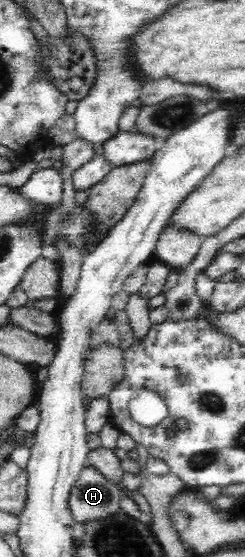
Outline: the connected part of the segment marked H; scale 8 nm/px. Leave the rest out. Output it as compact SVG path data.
M89 464L81 470L80 478L69 494L73 517L82 523L102 519L116 513L120 506L120 491L101 472Z

